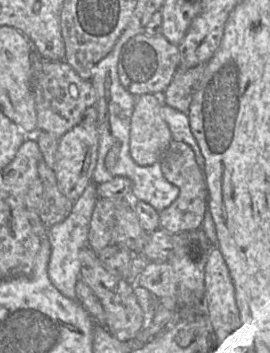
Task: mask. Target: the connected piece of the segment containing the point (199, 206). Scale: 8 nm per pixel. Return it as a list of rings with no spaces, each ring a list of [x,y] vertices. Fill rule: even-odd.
[[[172,141],[159,162],[164,177],[179,188],[178,197],[159,212],[160,228],[172,234],[199,230],[207,212],[208,191],[193,148],[184,142]]]

